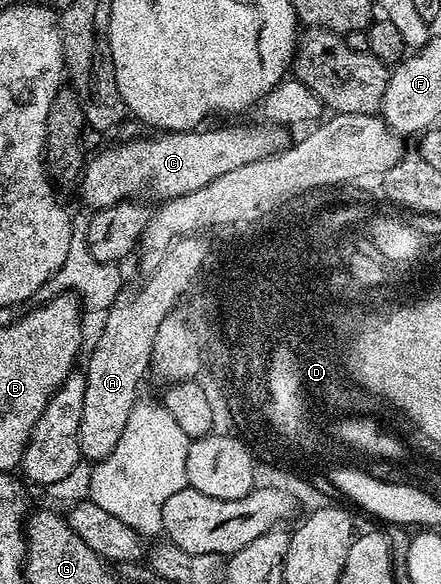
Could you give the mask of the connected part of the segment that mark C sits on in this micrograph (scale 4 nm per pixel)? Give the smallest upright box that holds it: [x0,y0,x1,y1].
[80,123,292,210]

